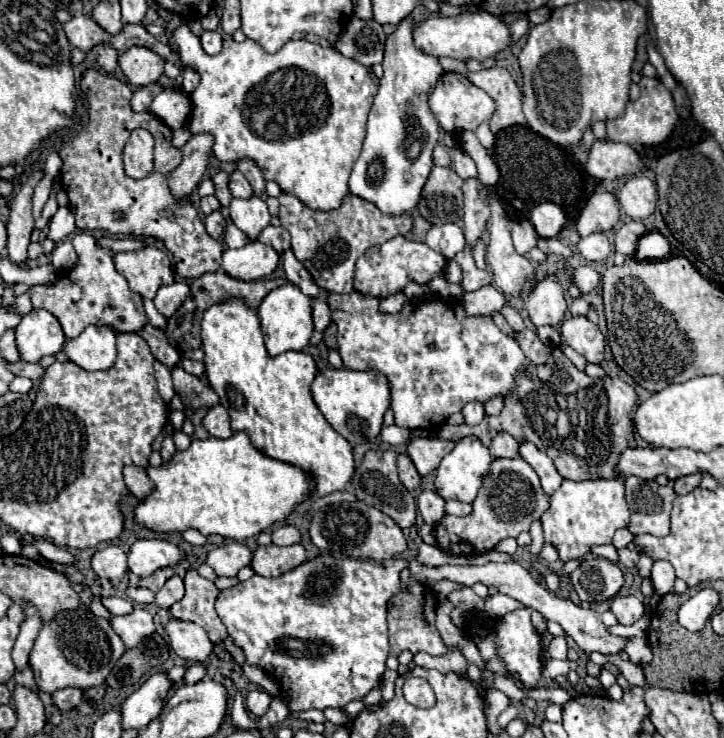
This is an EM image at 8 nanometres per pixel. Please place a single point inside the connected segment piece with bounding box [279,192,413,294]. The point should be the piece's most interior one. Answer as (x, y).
(328, 244)

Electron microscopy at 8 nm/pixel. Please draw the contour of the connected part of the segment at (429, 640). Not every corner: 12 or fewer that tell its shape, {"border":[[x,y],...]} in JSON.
{"border":[[401,570],[387,604],[389,654],[461,652],[435,626],[435,592]]}

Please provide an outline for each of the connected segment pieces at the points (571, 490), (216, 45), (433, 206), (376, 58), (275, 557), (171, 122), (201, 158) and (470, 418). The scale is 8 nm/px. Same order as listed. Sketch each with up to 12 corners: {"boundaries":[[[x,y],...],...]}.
{"boundaries":[[[563,480],[541,516],[563,562],[629,524],[625,482]],[[203,32],[201,46],[207,54],[221,52],[221,34]],[[435,166],[417,212],[433,226],[463,218],[463,178]],[[353,18],[335,48],[363,66],[383,62],[381,24]],[[301,544],[257,546],[251,568],[281,576],[307,560]],[[179,88],[155,96],[149,112],[171,130],[189,120],[191,98]],[[191,136],[169,174],[177,200],[191,194],[209,164],[211,136]],[[467,404],[461,410],[465,424],[475,426],[485,418],[483,404]]]}

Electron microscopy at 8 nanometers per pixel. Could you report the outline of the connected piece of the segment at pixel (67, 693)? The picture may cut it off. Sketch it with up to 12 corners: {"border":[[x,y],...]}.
{"border":[[79,688],[55,692],[53,704],[69,712],[79,704],[83,692]]}

